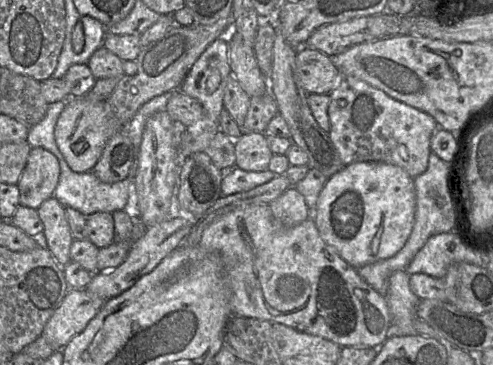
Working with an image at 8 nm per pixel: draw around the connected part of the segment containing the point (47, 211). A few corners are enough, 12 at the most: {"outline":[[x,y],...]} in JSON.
{"outline":[[53,196],[37,211],[40,241],[64,267],[74,241],[65,206]]}

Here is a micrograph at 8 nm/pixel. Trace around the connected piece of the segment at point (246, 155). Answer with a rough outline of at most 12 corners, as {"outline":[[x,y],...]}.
{"outline":[[243,132],[236,166],[266,171],[273,156],[265,133]]}

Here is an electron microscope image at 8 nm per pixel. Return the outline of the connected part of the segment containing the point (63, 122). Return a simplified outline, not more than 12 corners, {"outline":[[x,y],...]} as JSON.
{"outline":[[70,97],[54,136],[71,170],[93,171],[126,125],[107,100]]}

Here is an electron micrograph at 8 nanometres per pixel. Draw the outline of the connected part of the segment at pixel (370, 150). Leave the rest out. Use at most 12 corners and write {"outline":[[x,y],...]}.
{"outline":[[353,76],[329,96],[344,166],[426,171],[437,122]]}

